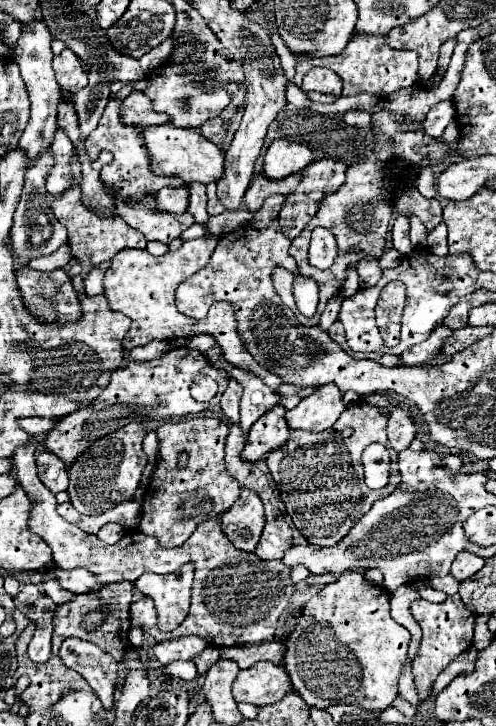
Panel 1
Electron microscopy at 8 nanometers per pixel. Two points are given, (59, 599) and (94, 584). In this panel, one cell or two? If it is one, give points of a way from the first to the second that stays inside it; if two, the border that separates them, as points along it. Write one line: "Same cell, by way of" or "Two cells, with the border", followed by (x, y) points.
Two cells, with the border (47, 572), (54, 573), (57, 582), (64, 589), (67, 589), (68, 591), (77, 594)

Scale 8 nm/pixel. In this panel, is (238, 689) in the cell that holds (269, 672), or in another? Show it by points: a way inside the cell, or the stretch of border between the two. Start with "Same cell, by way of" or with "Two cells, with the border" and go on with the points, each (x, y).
Same cell, by way of (255, 685)

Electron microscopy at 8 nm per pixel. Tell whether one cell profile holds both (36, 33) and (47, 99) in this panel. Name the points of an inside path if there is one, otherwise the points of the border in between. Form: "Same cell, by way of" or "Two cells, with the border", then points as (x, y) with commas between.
Same cell, by way of (40, 67)

